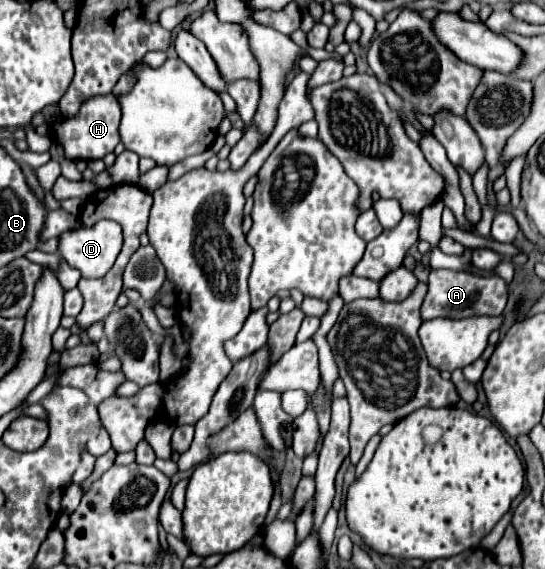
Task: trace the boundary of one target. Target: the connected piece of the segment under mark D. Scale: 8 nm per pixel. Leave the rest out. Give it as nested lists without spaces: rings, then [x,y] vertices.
[[[97,221],[93,227],[79,227],[59,235],[59,255],[75,269],[81,271],[83,277],[105,277],[105,273],[113,267],[113,261],[121,253],[121,225],[117,221]]]

